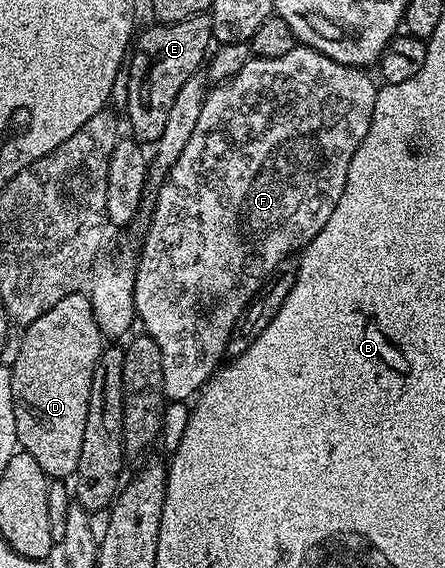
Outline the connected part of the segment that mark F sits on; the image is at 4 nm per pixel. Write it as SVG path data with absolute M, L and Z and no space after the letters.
M297 44L296 48L286 51L286 55L278 55L278 59L253 56L237 74L228 80L221 80L215 86L217 89L213 93L211 90L205 96L202 115L198 115L198 124L194 127L194 135L190 135L190 143L182 147L182 155L178 155L167 179L155 194L156 210L152 213L144 246L138 249L134 279L136 315L139 324L144 324L143 332L153 337L158 343L158 351L162 351L162 383L165 398L169 402L184 401L187 397L192 399L199 394L221 364L234 327L242 320L244 310L252 304L268 276L276 270L278 263L311 243L314 235L318 235L318 231L326 227L326 219L330 219L334 207L338 207L338 199L342 199L342 191L346 187L346 171L350 167L350 159L354 159L358 143L366 139L366 131L370 131L370 119L374 115L378 85L364 73L367 72L363 68L334 63L334 59L308 48L307 45Z

